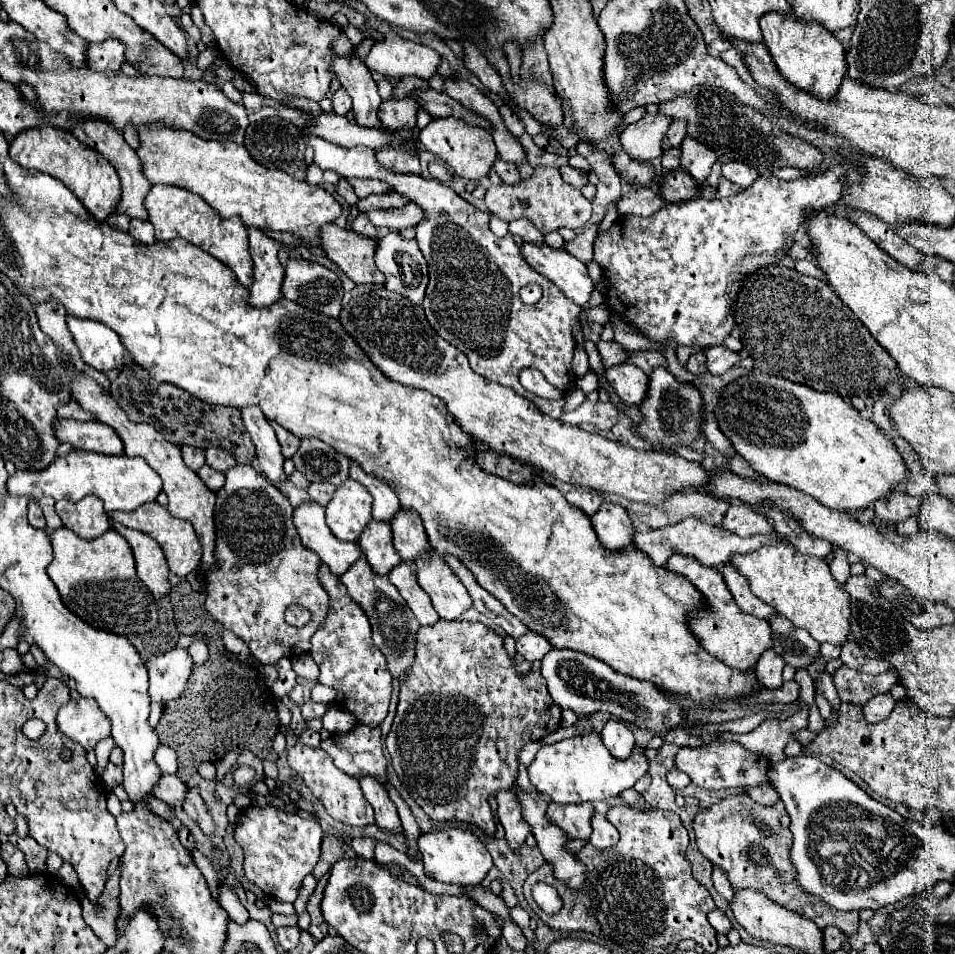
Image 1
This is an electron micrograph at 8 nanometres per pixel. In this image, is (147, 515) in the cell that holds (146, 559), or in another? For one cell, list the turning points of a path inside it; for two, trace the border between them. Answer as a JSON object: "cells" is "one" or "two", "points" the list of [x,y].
{"cells":"two","points":[[111,523],[121,523],[121,525],[129,529],[141,531],[141,533],[146,533],[150,538],[155,539],[165,554],[170,573]]}

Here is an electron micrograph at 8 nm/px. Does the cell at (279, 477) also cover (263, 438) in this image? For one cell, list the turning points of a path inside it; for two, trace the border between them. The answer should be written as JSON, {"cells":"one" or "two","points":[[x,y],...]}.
{"cells":"one","points":[[277,466]]}

